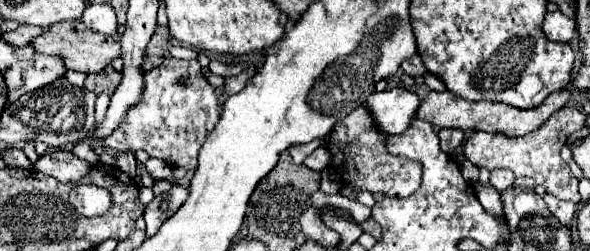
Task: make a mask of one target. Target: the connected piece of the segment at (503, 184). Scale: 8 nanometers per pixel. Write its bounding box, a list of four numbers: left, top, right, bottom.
[491,170,515,192]

